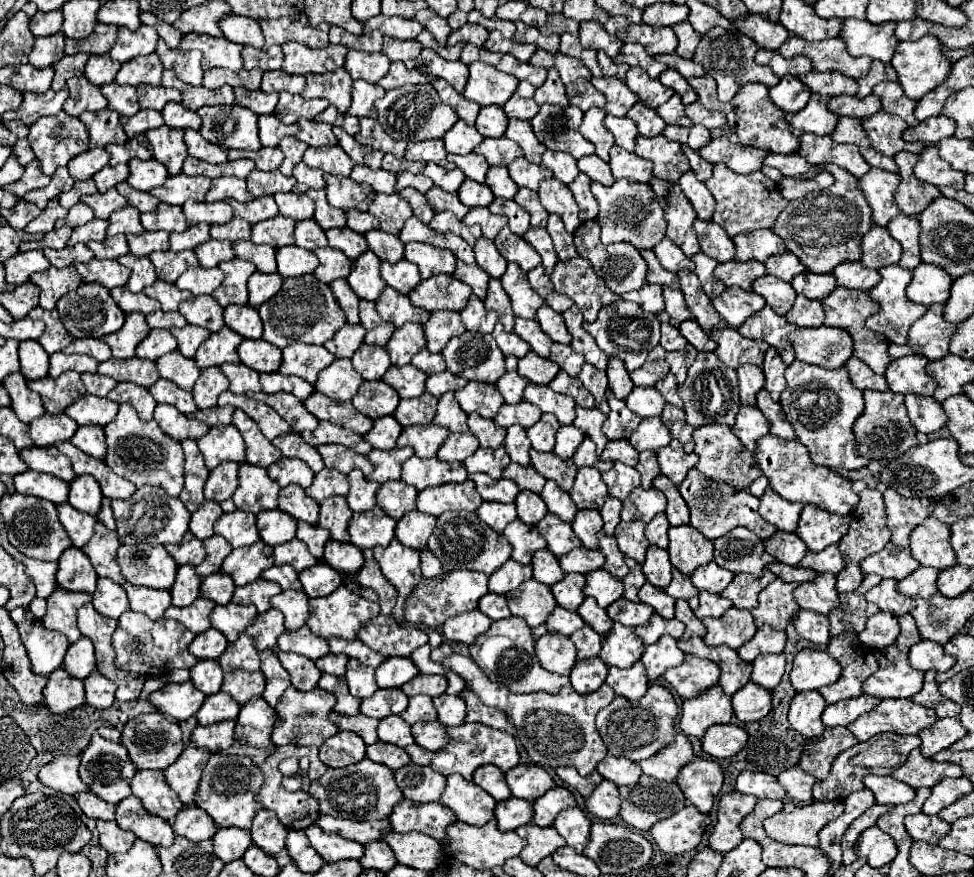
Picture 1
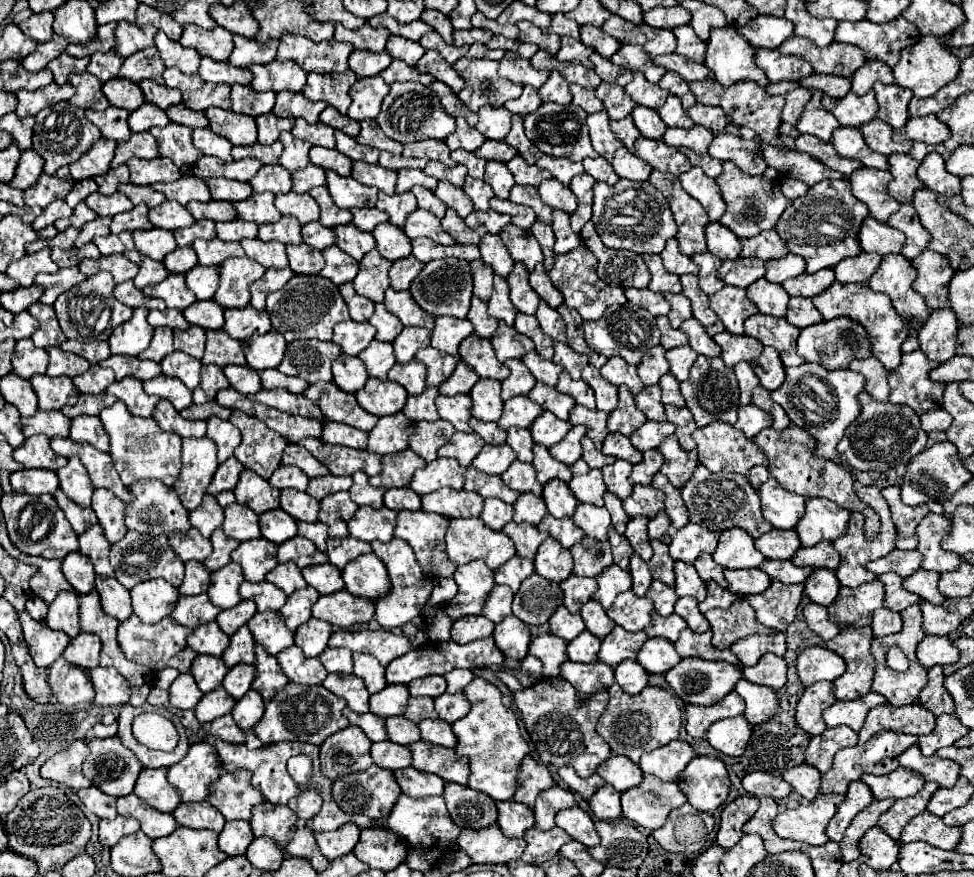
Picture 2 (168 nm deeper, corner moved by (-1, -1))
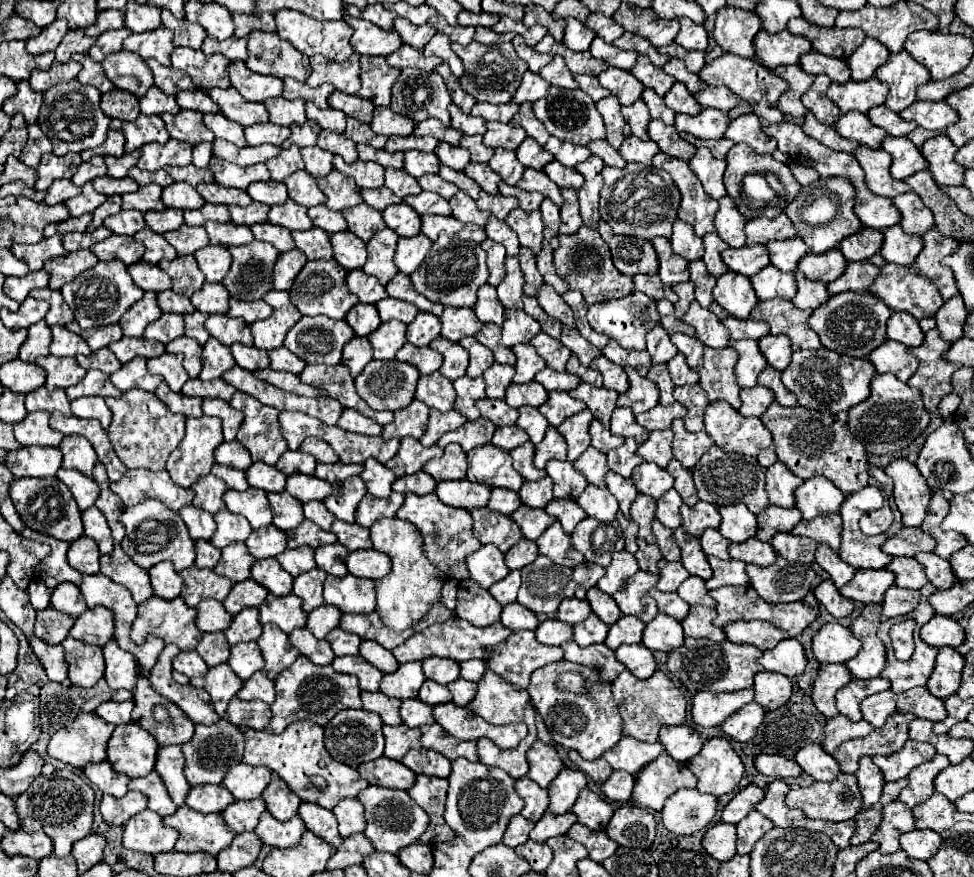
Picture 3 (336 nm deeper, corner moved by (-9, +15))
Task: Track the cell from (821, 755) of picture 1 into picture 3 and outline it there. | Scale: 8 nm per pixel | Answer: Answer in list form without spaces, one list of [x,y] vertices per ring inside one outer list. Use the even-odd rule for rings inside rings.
[[[837,714],[835,718],[829,718],[825,724],[825,742],[823,742],[823,750],[827,754],[833,754],[837,750],[837,746],[845,740],[851,738],[861,738],[867,736],[869,732],[873,732],[873,726],[869,726],[865,720],[853,722],[843,714]]]

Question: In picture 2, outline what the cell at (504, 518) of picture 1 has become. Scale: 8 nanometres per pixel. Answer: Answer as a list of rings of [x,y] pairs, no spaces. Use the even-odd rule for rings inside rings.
[[[489,498],[489,500],[485,500],[481,520],[485,520],[485,524],[493,530],[501,530],[507,522],[513,520],[513,506],[505,504],[497,498]]]

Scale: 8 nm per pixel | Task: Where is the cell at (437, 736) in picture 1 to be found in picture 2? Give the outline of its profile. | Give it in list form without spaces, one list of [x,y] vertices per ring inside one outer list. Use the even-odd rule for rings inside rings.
[[[425,720],[419,722],[421,728],[421,740],[431,742],[431,744],[439,744],[445,748],[455,748],[457,746],[457,736],[451,730],[451,724],[447,724],[445,720]]]

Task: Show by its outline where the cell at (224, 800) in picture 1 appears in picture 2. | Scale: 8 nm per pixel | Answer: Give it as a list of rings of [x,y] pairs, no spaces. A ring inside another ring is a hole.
[[[237,770],[233,774],[225,772],[213,784],[209,802],[225,816],[225,820],[249,820],[253,806],[263,802],[261,792],[251,788],[249,772]]]

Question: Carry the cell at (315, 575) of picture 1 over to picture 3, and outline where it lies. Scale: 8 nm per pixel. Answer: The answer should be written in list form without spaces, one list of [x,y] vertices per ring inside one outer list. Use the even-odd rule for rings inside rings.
[[[341,544],[319,546],[315,550],[315,562],[327,574],[337,576],[337,578],[343,578],[347,574],[347,566],[345,566],[347,554],[349,554],[349,550],[345,546],[341,546]]]

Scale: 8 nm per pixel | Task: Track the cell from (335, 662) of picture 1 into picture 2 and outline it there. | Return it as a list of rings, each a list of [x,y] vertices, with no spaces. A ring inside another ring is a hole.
[[[327,648],[319,654],[319,660],[327,672],[333,672],[333,674],[351,674],[353,672],[351,650],[347,650],[347,648]]]

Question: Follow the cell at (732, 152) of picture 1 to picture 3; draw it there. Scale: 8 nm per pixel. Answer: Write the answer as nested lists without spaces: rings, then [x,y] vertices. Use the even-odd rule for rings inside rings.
[[[743,114],[729,122],[729,128],[725,132],[725,138],[733,142],[745,142],[751,146],[757,154],[773,154],[777,148],[777,142],[763,134],[761,122],[755,114]]]

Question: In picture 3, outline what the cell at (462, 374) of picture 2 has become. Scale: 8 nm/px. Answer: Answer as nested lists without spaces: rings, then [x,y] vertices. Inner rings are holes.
[[[473,336],[463,338],[459,344],[469,352],[469,368],[467,368],[469,378],[481,376],[495,362],[493,352],[489,348],[485,348],[483,344],[479,344]]]

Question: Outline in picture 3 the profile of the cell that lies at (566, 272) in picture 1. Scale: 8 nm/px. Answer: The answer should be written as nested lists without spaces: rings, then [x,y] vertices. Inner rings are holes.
[[[581,226],[571,236],[559,236],[561,246],[555,250],[555,268],[557,274],[569,284],[571,290],[579,290],[583,294],[583,300],[591,306],[597,302],[605,302],[611,298],[621,298],[633,292],[633,278],[621,274],[609,254],[609,246],[601,238],[601,234],[593,228]]]

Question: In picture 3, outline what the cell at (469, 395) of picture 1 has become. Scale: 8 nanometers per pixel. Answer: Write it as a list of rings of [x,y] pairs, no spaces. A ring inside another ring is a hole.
[[[493,364],[485,374],[485,384],[487,384],[487,396],[489,398],[503,398],[507,386],[511,384],[511,378],[515,374],[513,366],[505,366],[505,364]]]

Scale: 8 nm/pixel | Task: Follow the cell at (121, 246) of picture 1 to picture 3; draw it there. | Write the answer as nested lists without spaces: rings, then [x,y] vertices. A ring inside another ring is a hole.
[[[121,210],[119,214],[105,218],[103,226],[109,228],[113,234],[133,236],[135,232],[139,232],[139,230],[145,228],[145,220],[143,220],[143,214],[137,212],[137,210],[127,210],[127,212]]]

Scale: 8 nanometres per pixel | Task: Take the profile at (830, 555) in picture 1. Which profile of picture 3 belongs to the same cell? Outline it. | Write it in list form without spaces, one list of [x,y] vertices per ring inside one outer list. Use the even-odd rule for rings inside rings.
[[[829,514],[829,516],[819,516],[815,520],[801,520],[793,528],[793,534],[813,538],[817,544],[829,544],[831,550],[837,552],[841,544],[841,516]]]

